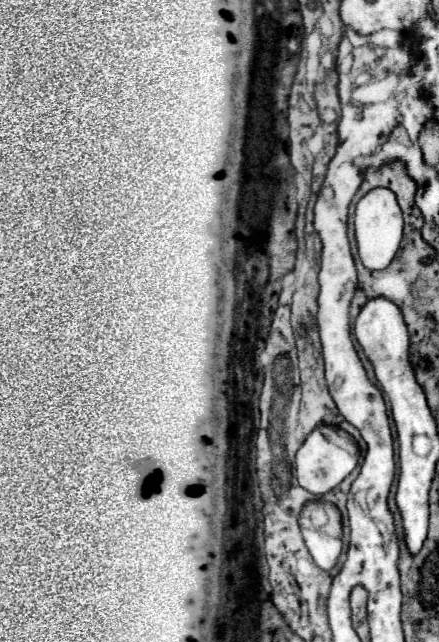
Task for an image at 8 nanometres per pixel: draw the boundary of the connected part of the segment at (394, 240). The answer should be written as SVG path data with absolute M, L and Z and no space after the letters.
M372 188L366 196L358 200L354 228L356 228L358 256L366 268L384 270L392 262L402 240L402 226L404 226L402 210L390 188Z

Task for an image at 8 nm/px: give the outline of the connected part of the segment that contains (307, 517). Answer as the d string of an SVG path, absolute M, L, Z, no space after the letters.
M308 502L300 512L304 542L322 570L330 570L342 552L340 510L330 502Z

